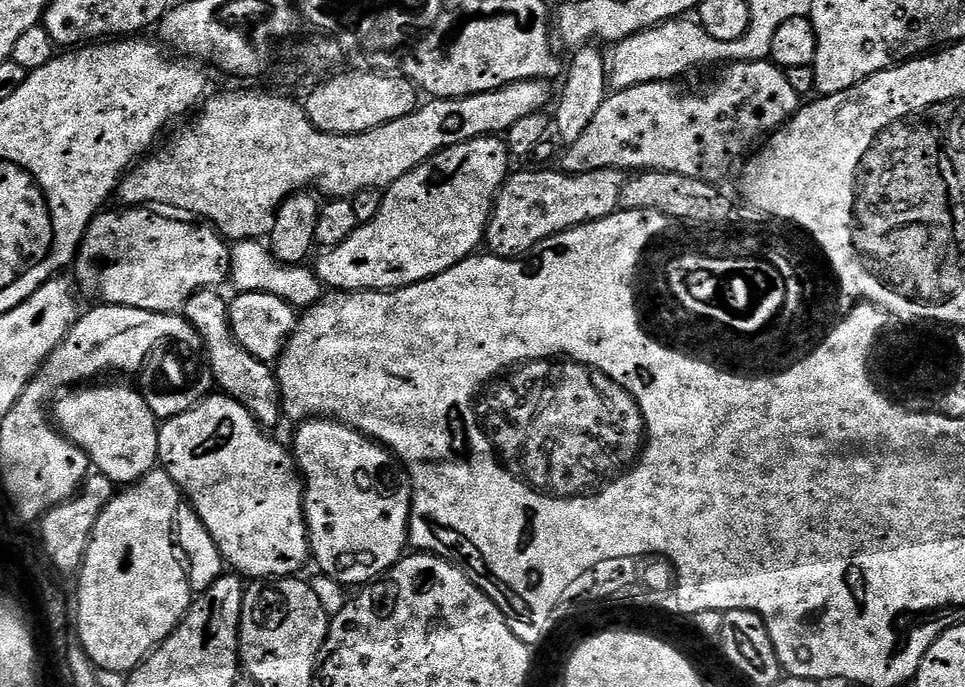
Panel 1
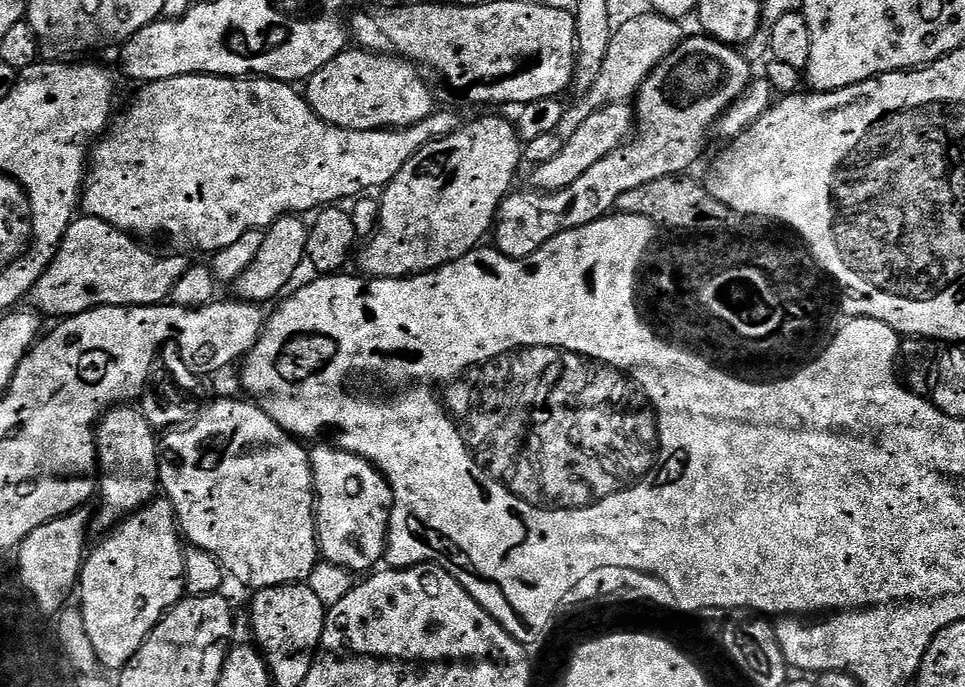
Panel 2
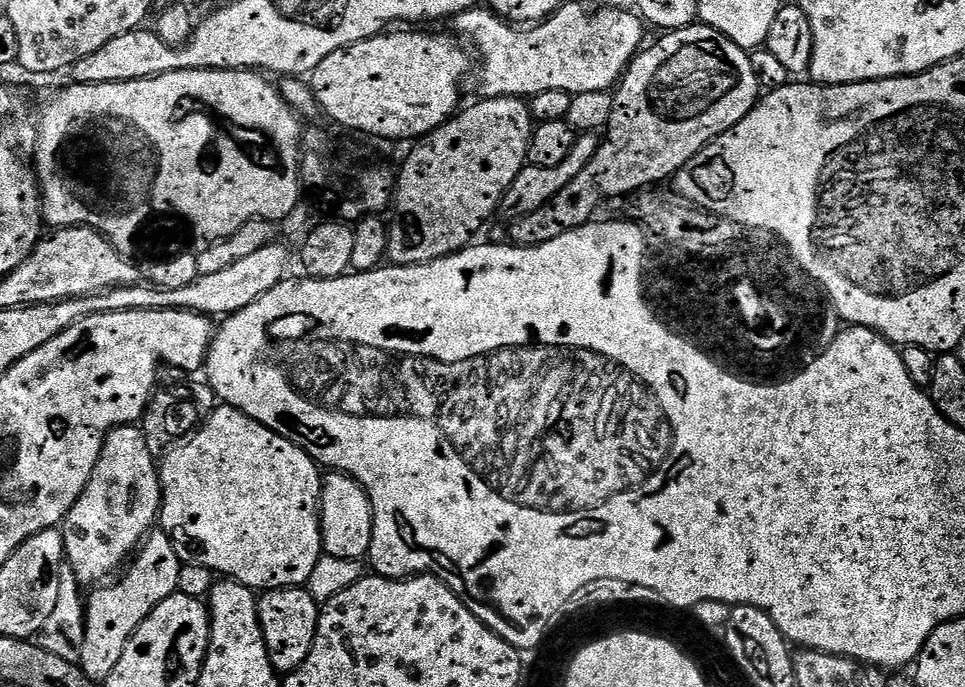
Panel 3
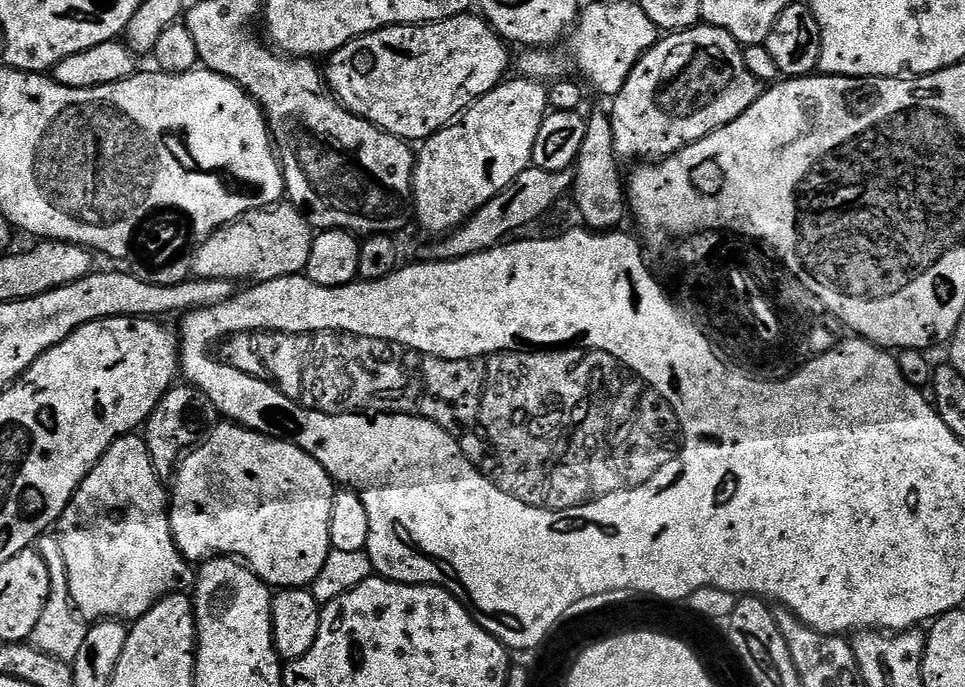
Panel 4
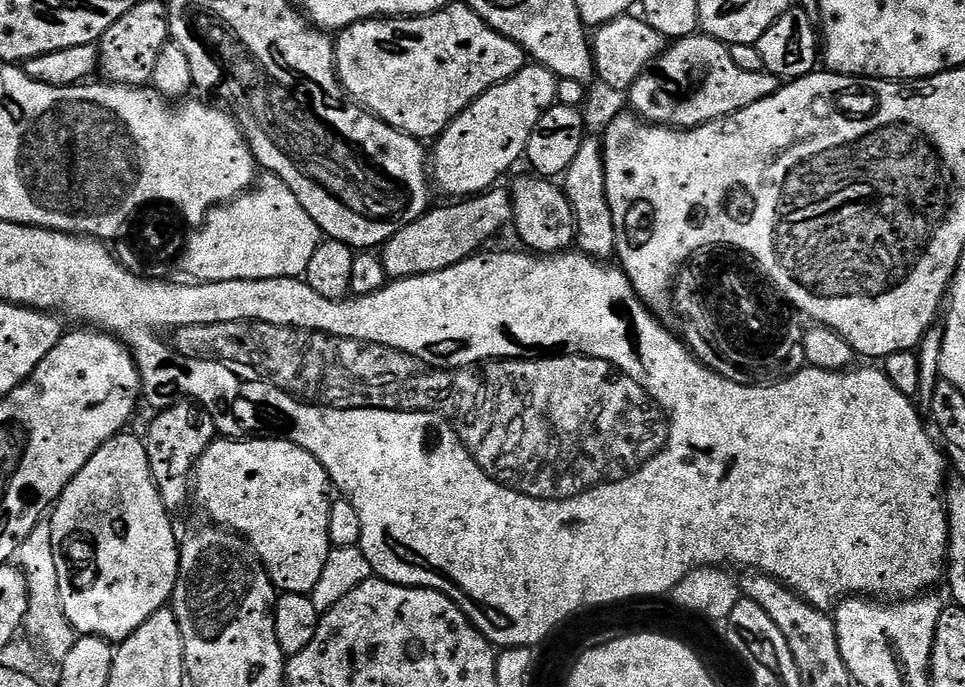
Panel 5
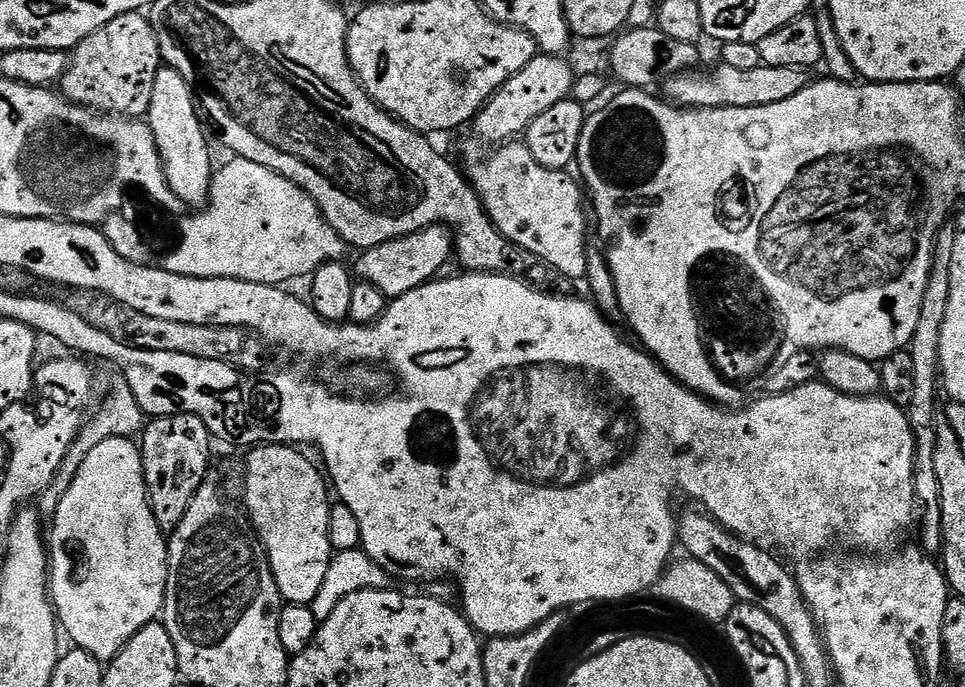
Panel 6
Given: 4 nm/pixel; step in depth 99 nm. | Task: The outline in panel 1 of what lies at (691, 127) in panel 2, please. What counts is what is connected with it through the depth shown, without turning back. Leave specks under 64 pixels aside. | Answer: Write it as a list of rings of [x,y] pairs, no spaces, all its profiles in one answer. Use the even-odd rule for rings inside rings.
[[[619,168],[575,174],[563,170],[536,171],[540,172],[513,171],[496,193],[486,233],[486,248],[491,255],[504,260],[527,257],[546,238],[606,218],[620,208],[626,176]]]

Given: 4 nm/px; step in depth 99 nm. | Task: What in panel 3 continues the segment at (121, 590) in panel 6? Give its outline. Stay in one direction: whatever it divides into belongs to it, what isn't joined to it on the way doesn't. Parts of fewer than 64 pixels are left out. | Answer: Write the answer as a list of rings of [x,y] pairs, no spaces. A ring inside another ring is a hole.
[[[125,426],[108,433],[90,482],[65,514],[62,525],[66,564],[72,569],[75,583],[95,585],[115,577],[157,527],[161,499],[158,460],[146,446],[143,431]]]

